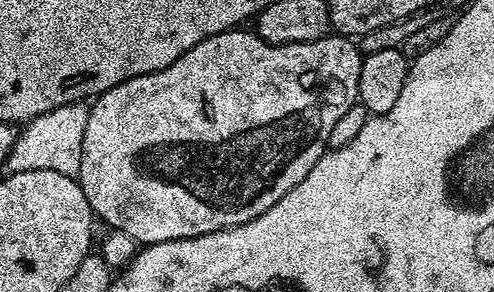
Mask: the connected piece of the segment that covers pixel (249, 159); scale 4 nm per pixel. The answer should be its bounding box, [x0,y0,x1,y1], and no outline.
[77,27,364,246]

